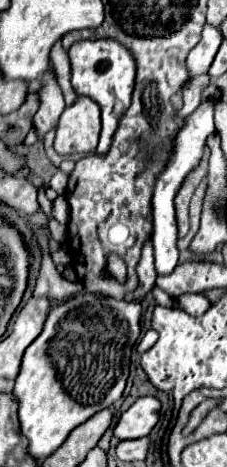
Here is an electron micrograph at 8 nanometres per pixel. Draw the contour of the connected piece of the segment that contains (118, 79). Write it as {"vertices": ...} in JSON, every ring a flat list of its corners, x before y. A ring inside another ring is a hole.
{"vertices":[[80,40,70,48,70,62,72,62,72,86,76,94,92,98,102,110,102,136,108,138,108,146,112,134,118,126,120,116,130,106,130,96,134,90,134,74,136,64,132,54,116,40]]}

